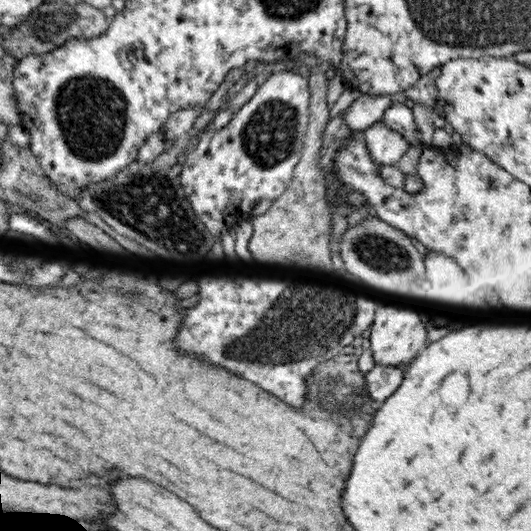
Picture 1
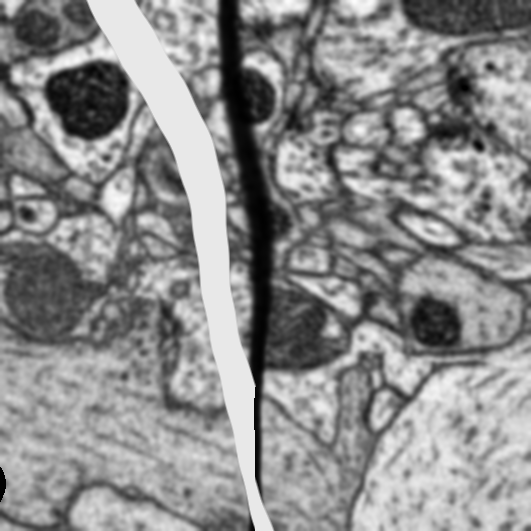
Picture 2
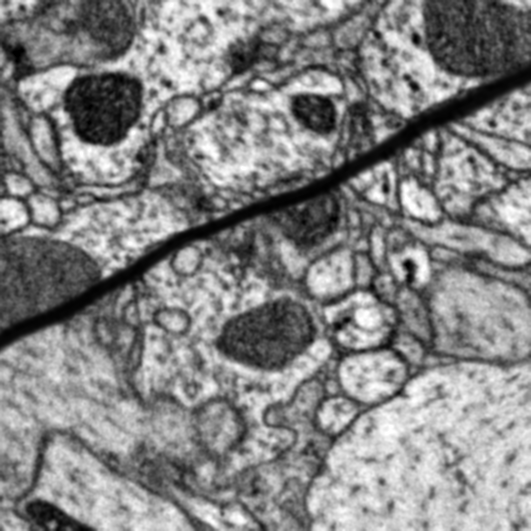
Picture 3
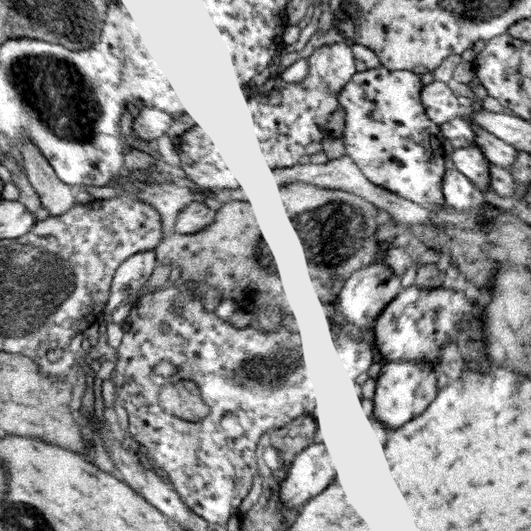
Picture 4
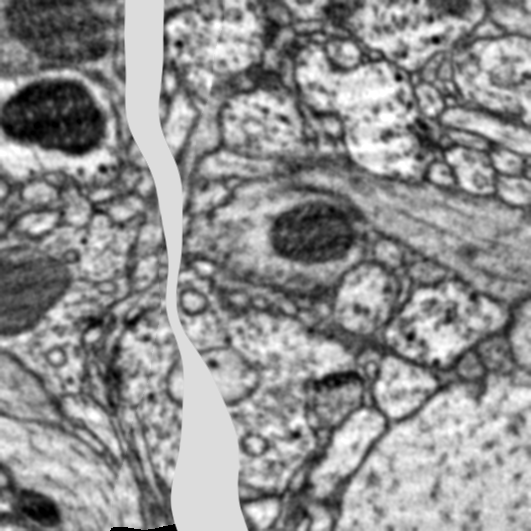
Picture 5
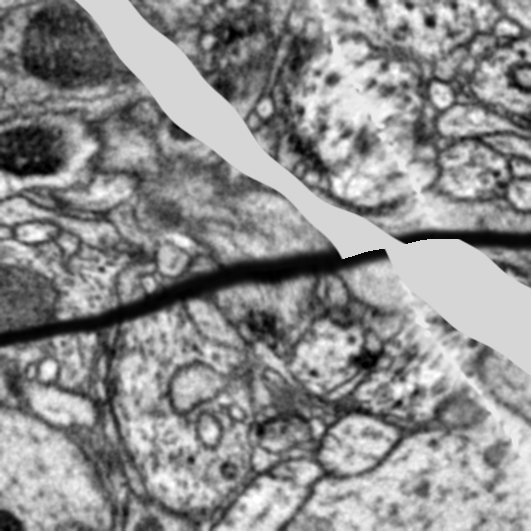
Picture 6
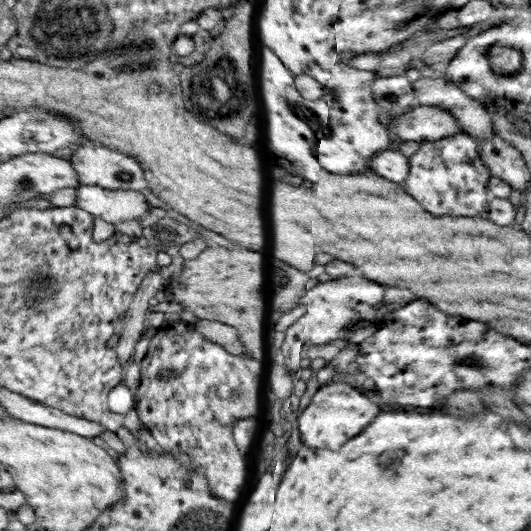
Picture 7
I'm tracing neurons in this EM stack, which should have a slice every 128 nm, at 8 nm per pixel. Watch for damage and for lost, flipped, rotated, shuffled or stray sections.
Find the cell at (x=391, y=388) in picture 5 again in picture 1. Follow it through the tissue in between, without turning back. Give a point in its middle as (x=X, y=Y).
(x=397, y=336)

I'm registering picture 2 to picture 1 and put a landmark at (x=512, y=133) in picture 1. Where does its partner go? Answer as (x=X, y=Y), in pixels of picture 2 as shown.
(x=524, y=111)

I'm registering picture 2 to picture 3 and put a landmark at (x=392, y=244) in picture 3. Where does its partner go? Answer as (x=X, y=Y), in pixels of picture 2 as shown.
(x=373, y=249)

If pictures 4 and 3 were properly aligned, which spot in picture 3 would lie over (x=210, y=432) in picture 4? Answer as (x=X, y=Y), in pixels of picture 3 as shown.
(x=220, y=403)

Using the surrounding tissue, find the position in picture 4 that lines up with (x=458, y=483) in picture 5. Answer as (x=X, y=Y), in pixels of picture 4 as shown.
(x=451, y=504)

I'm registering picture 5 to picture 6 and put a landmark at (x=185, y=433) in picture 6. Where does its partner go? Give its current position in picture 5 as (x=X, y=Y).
(x=241, y=416)

